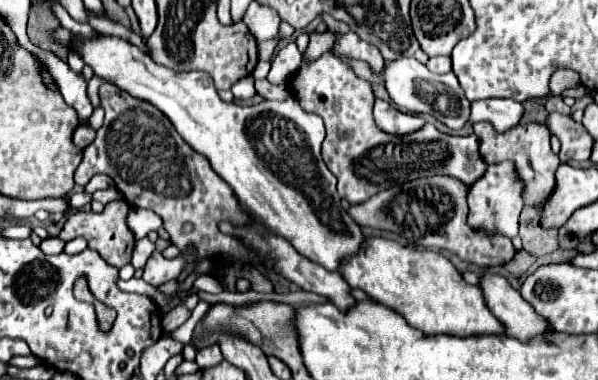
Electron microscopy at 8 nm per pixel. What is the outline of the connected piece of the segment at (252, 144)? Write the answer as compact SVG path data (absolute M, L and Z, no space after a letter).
M59 27L53 31L53 39L65 45L67 49L73 49L85 61L85 65L93 69L93 75L129 93L131 97L149 101L153 107L165 113L165 117L169 117L183 141L191 145L197 153L207 157L211 167L219 173L219 177L227 181L227 185L231 185L241 207L257 219L261 219L273 233L285 237L301 255L305 255L311 261L317 261L319 265L325 265L325 269L329 271L337 271L343 259L357 253L359 245L363 243L363 233L357 227L357 223L349 217L349 213L343 209L341 197L337 193L337 177L327 169L321 157L325 127L319 115L303 111L293 97L285 101L261 101L257 105L225 103L217 95L213 79L207 73L171 71L163 65L157 65L139 47L115 35L95 33L89 39L83 35L73 35L71 31Z

